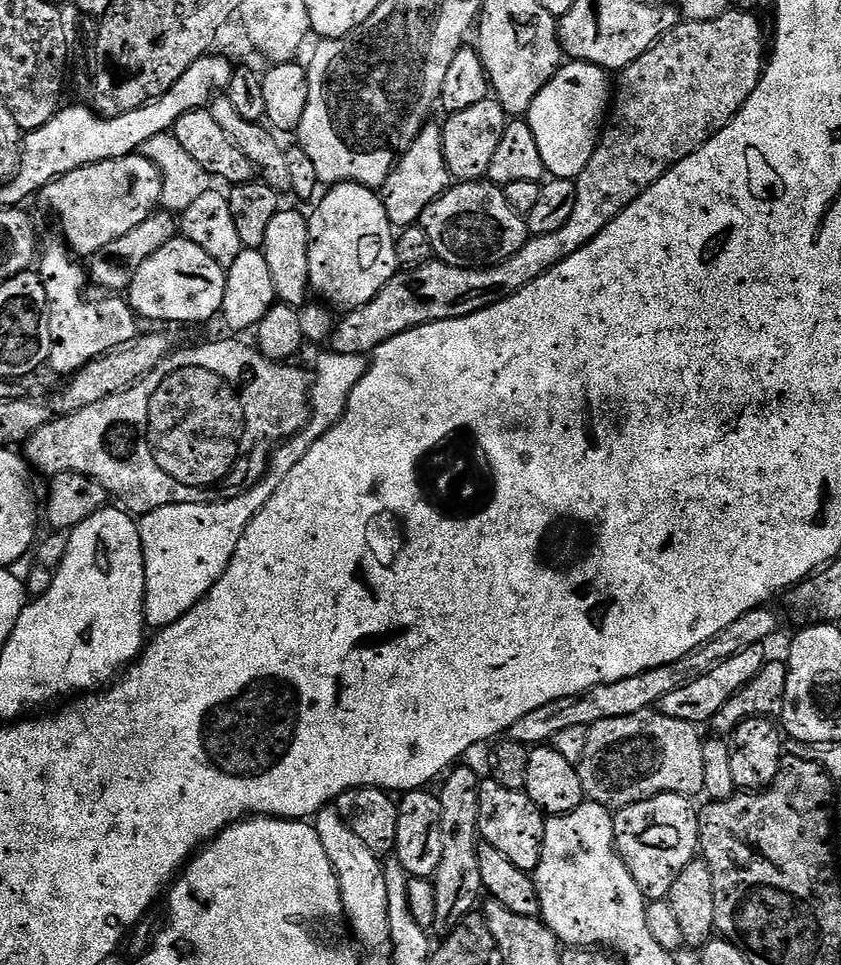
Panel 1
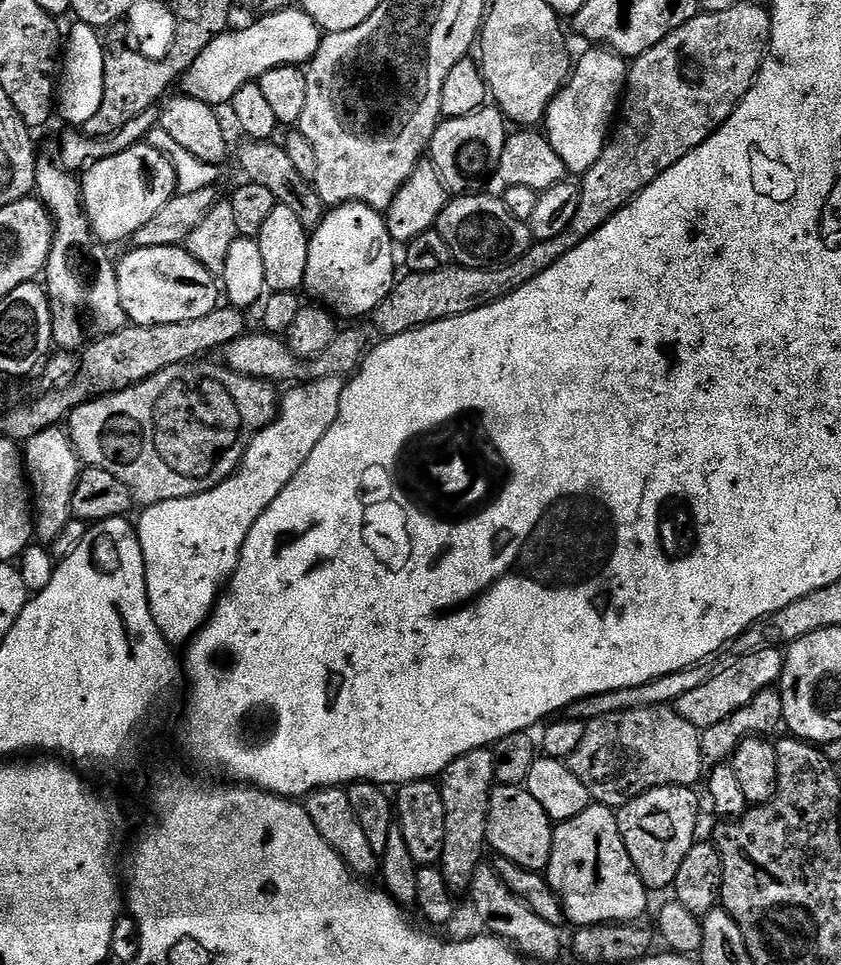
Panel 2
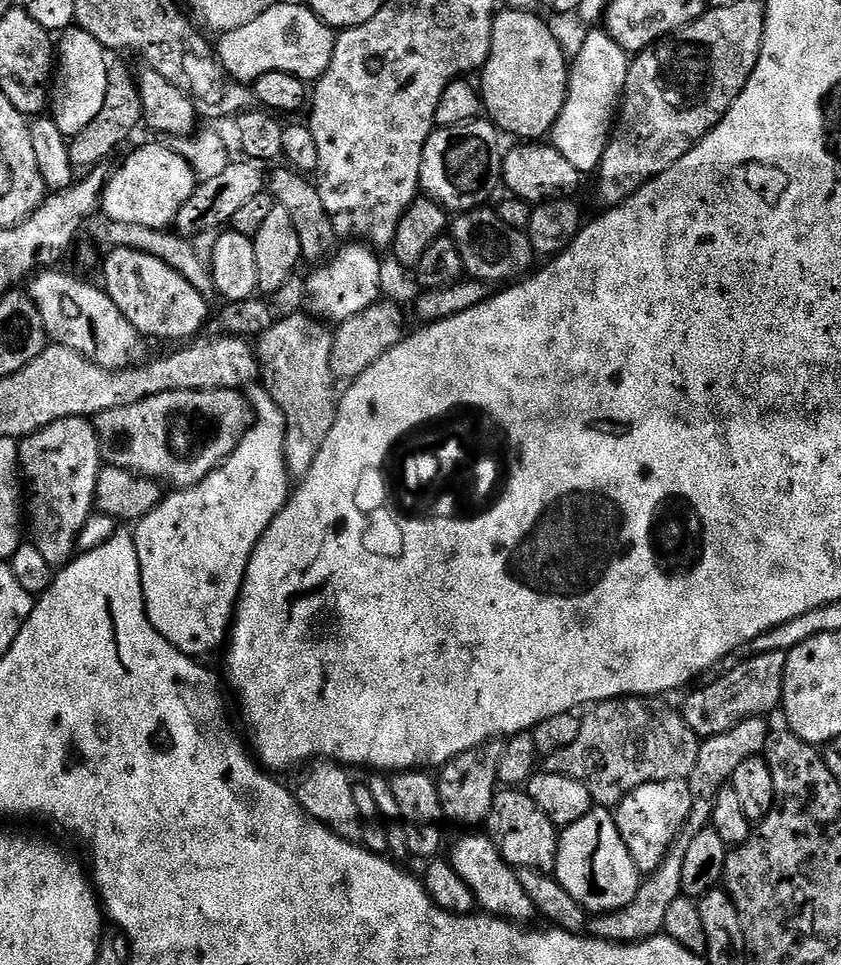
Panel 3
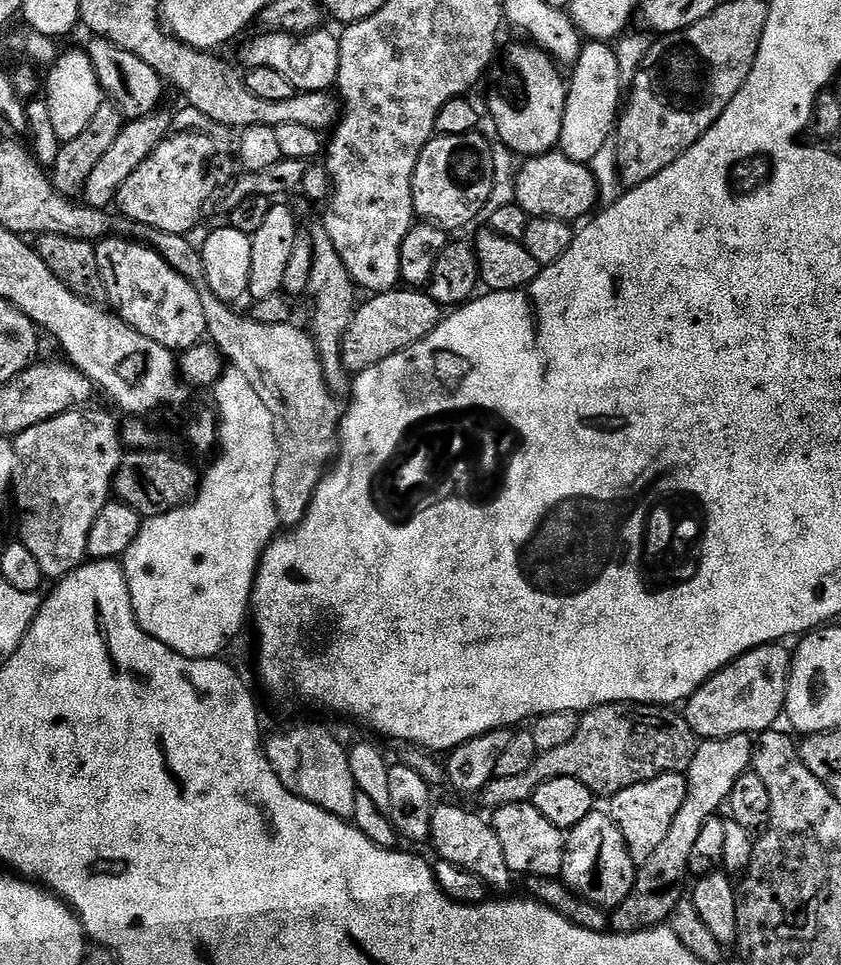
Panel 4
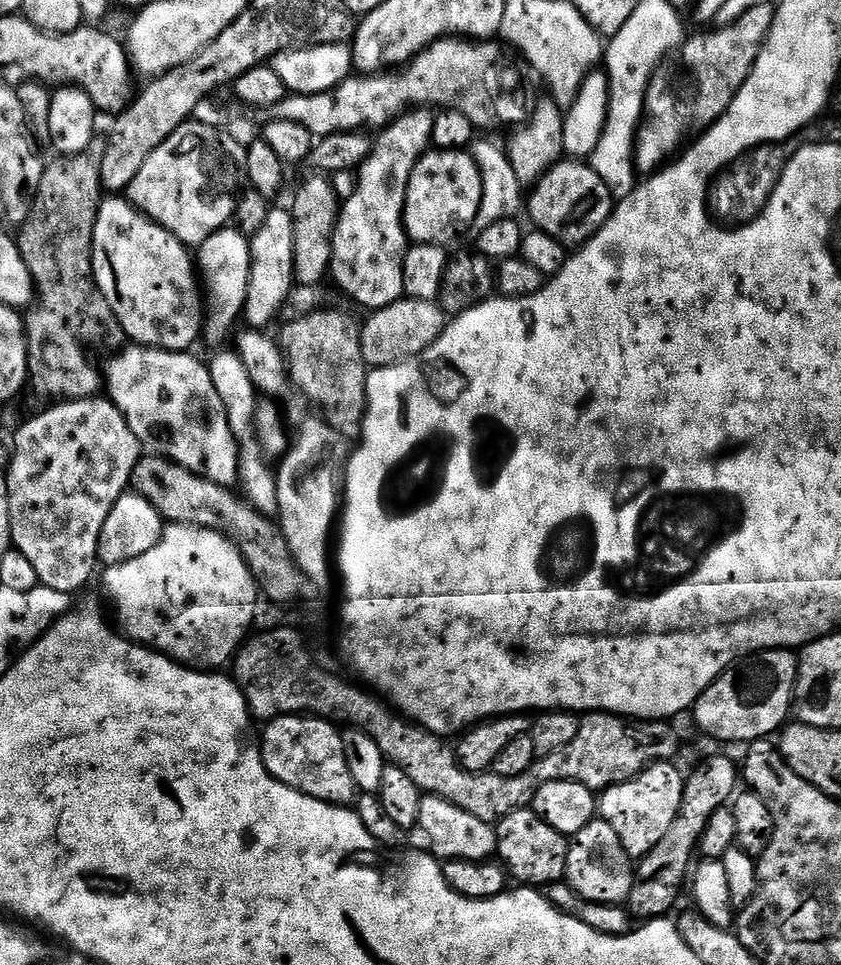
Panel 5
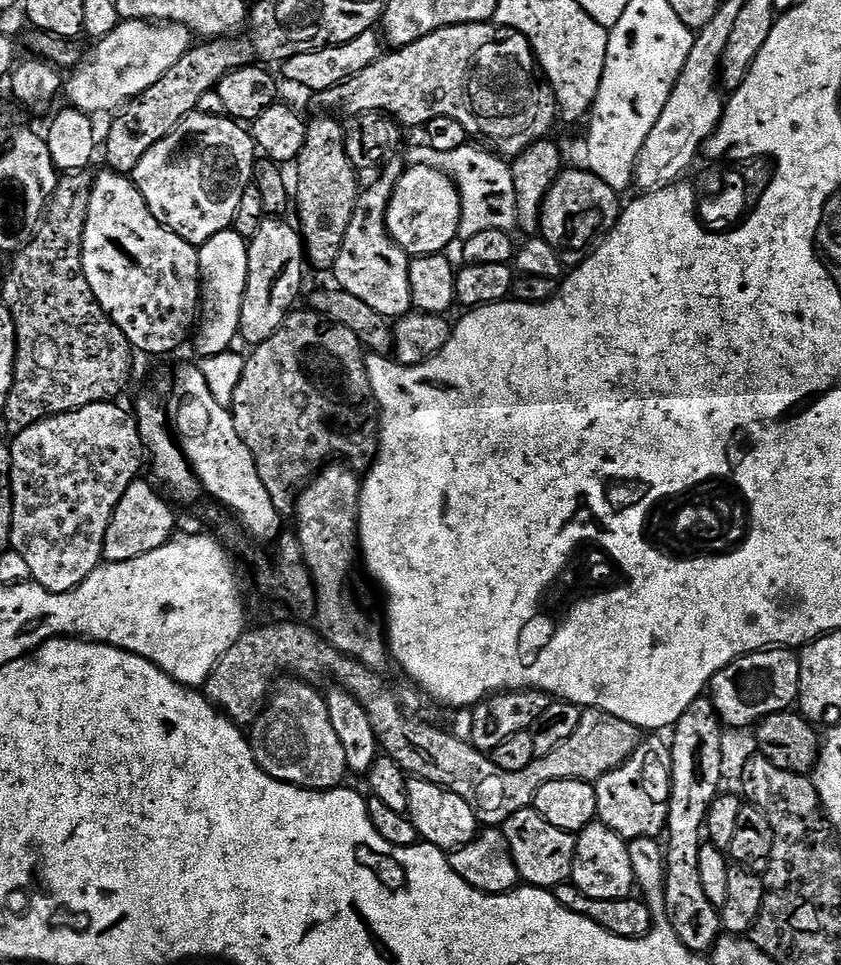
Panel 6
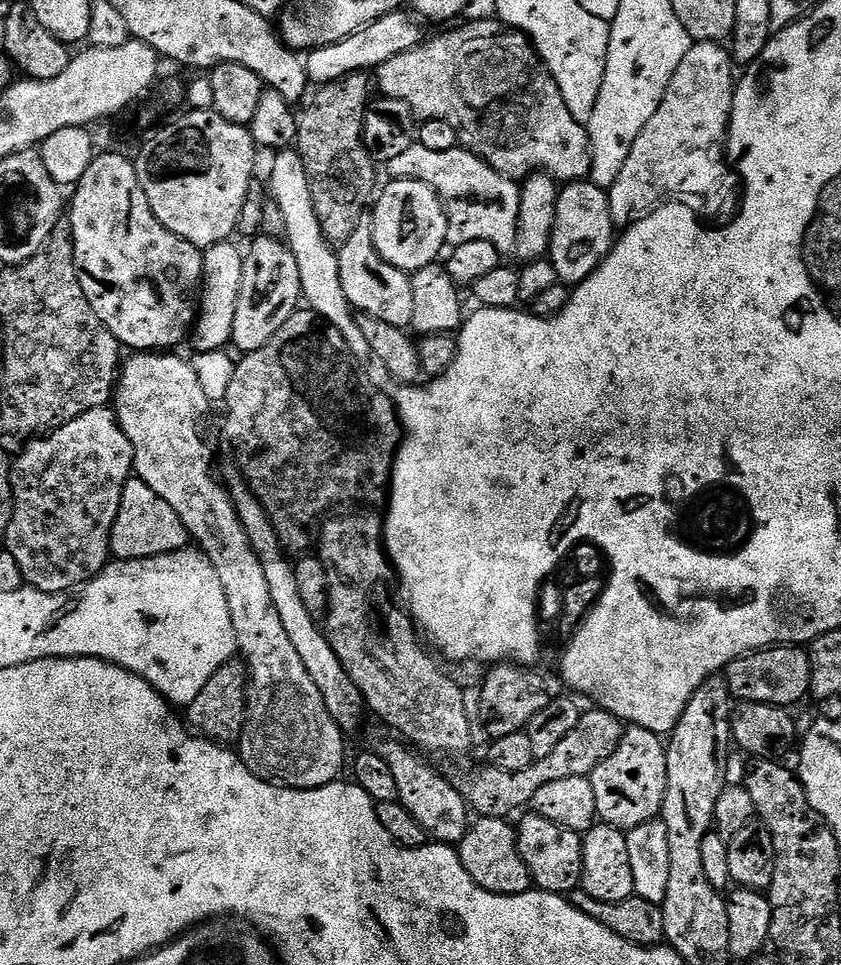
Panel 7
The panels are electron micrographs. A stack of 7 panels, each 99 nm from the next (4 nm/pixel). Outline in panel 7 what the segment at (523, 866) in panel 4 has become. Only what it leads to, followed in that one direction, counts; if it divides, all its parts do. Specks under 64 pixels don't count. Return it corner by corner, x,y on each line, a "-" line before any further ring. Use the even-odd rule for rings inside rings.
535,814
524,815
519,817
520,824
515,825
518,854
522,854
522,862
526,862
526,870
530,870
533,885
542,892
571,894
577,891
582,882
584,842
581,833
566,830
566,826
558,826
558,822
550,822
550,818
542,818

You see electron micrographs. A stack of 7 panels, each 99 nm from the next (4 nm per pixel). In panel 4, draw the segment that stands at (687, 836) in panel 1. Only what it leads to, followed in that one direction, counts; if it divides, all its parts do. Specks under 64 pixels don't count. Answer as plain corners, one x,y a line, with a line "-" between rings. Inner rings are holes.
667,772
653,780
630,786
611,797
610,815
626,842
633,864
644,864
646,858
650,858
650,854
658,850
659,844
666,839
670,826
674,826
674,818
678,818
678,810
682,810
687,793
687,779
681,773

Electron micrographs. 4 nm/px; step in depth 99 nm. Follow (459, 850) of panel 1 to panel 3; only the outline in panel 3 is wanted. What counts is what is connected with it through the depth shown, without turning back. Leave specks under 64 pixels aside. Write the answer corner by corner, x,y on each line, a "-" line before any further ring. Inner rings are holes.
503,743
479,744
448,761
439,769
436,785
442,798
445,821
461,824
464,830
476,830
487,821
490,806
498,791
498,761
502,758

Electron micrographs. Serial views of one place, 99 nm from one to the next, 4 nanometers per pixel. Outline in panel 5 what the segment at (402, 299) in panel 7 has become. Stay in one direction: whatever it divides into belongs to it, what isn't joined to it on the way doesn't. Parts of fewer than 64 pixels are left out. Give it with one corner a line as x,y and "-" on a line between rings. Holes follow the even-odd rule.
427,107
417,108
393,120
375,137
372,153
362,161
356,180
356,189
343,201
340,217
332,235
331,279
352,300
357,300
367,310
385,308
404,296
402,266
404,256
410,247
408,234
404,230
404,203
410,174
414,166
432,144
434,115

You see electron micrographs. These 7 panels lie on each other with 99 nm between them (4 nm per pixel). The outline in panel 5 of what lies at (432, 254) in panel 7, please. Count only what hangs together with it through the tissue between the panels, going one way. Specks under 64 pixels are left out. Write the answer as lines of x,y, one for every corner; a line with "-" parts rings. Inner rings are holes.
445,148
429,150
421,156
410,174
404,203
404,230
412,244
444,244
459,230
460,224
471,225
483,200
483,182
471,151

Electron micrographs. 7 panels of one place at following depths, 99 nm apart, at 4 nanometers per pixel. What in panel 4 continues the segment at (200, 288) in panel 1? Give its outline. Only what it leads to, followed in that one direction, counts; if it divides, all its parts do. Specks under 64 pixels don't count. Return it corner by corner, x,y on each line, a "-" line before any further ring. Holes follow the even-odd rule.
109,235
96,244
98,270
106,286
107,303
111,311
134,330
138,330
138,334
146,334
146,338
158,342
158,346
166,346
173,354
179,354
201,343
206,336
206,314
202,314
202,298
198,298
198,290
194,290
192,283
182,278
178,270
171,268
155,248
135,239
123,240
116,235

